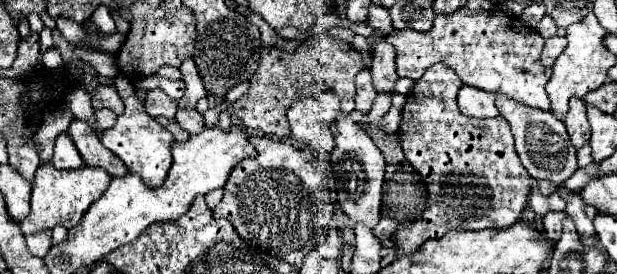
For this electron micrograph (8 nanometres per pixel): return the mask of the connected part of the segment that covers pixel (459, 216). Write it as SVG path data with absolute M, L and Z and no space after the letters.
M431 66L431 70L427 70L419 82L415 82L403 106L403 118L399 128L403 154L407 162L413 166L413 170L421 174L425 186L441 184L443 188L427 188L427 208L423 210L421 218L409 226L399 226L391 234L391 240L397 248L395 254L397 258L411 256L423 242L433 238L443 238L449 230L507 228L519 220L527 196L531 192L533 178L527 174L527 170L523 170L523 164L519 162L519 156L513 146L513 134L511 128L507 126L507 120L503 116L495 116L487 120L463 118L463 114L459 114L457 108L457 92L461 86L463 82L459 82L459 76L449 66Z

